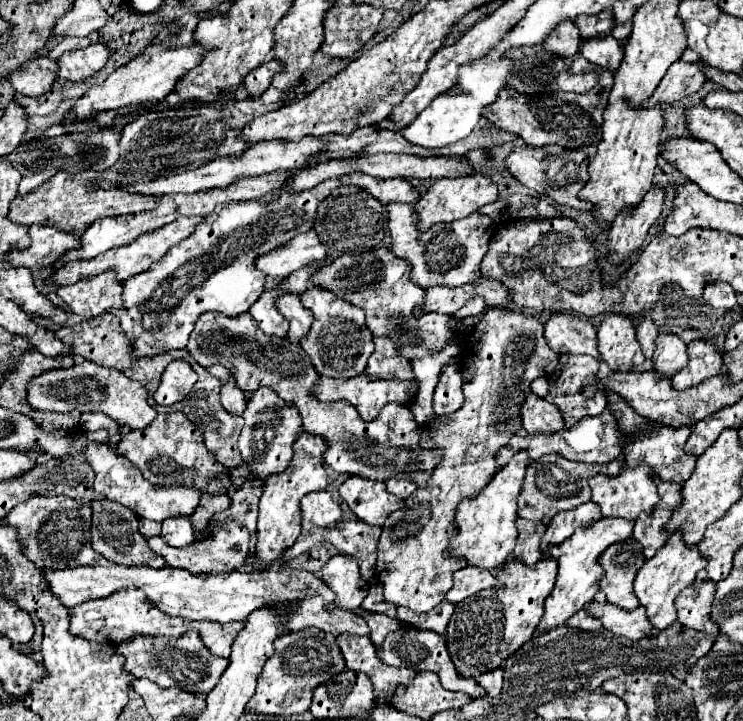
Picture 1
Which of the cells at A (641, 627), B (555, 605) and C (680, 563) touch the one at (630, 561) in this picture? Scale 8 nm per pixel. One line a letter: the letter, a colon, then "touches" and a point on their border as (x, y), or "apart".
A: touches (619, 606)
B: touches (601, 564)
C: touches (633, 582)

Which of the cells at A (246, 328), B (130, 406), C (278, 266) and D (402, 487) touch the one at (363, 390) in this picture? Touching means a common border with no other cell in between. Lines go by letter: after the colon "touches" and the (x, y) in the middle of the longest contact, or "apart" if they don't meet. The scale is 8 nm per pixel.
A: touches (351, 403)
B: apart
C: apart
D: apart

